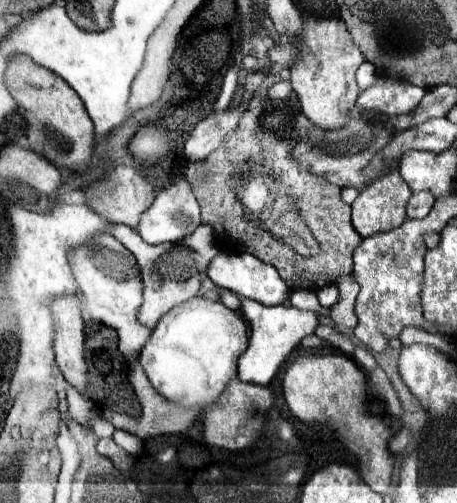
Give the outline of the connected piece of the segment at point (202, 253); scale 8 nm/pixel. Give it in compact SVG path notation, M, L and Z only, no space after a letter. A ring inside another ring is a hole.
M109 226L111 234L129 250L133 252L133 256L137 258L137 264L141 268L141 276L143 276L143 306L141 306L141 312L139 312L139 318L141 322L147 326L147 328L155 328L155 324L159 322L159 318L163 314L167 314L173 306L185 302L187 298L193 298L193 290L195 294L199 292L199 284L201 284L201 274L205 274L207 270L207 264L211 262L211 258L219 252L217 246L215 246L215 236L213 236L213 230L211 226L199 226L191 236L193 236L193 242L191 238L187 238L185 242L181 244L163 244L163 246L151 246L147 242L143 242L143 238L127 228L127 226ZM193 270L195 270L195 282L193 282Z

